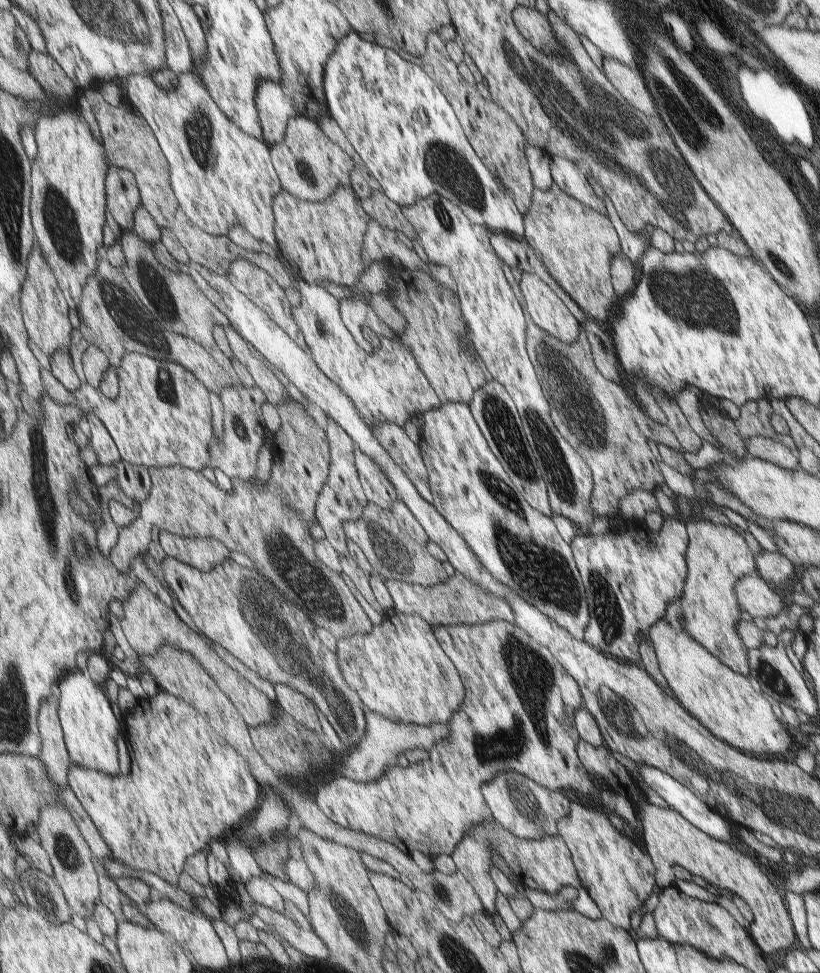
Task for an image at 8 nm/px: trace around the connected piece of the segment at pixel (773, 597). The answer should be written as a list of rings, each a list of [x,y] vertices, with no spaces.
[[[758,574],[743,577],[738,582],[737,591],[740,606],[752,618],[776,616],[784,607],[773,583],[766,584]]]

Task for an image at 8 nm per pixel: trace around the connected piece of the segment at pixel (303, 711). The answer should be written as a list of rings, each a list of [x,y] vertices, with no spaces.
[[[276,683],[276,692],[278,692],[278,700],[276,702],[284,707],[284,710],[289,715],[292,715],[300,724],[308,726],[316,734],[326,739],[320,718],[318,718],[316,704],[308,696],[287,683]]]

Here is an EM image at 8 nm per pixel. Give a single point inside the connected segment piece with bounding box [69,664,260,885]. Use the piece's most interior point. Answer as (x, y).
(188, 785)

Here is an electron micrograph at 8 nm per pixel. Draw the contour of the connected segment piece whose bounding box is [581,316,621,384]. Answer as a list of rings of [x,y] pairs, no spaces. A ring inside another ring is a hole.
[[[588,316],[588,320],[581,325],[588,336],[589,344],[594,356],[594,364],[600,370],[600,374],[618,384],[621,382],[619,369],[620,362],[616,358],[616,348],[609,334],[600,324]]]

